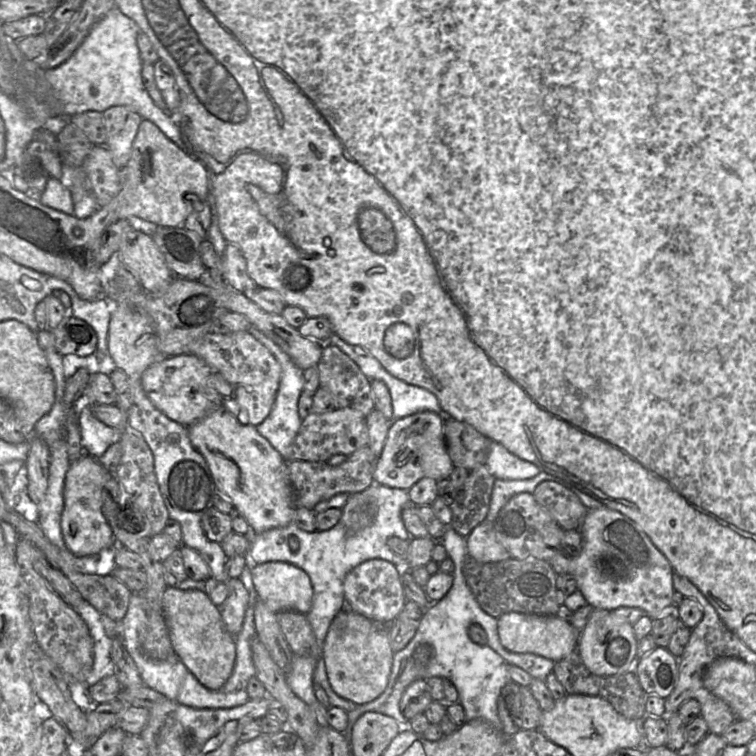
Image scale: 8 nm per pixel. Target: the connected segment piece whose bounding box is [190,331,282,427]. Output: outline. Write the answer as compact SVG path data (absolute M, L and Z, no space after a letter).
M248 331L230 334L207 333L190 344L190 354L201 358L216 372L220 373L231 386L231 394L223 399L223 408L236 417L242 424L257 426L270 414L281 379L281 366L274 355L254 338Z

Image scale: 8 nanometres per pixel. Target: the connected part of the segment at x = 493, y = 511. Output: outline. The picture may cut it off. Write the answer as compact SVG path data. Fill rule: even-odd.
M541 471L537 476L529 479L505 480L496 478L486 520L494 522L501 508L512 496L522 492L533 493L535 488L543 481L556 482L571 490L572 488L577 490L577 487L571 481L564 480L563 478L544 471Z

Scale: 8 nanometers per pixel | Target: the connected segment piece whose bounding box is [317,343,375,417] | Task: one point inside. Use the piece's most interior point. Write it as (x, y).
(338, 373)

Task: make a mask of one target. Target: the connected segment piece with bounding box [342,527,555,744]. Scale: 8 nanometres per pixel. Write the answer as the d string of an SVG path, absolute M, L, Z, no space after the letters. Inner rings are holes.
M449 527L441 539L435 539L436 544L442 544L448 557L455 565L453 584L447 595L438 602L432 602L424 612L417 632L408 645L394 653L393 665L385 691L372 702L358 705L347 712L348 727L344 731L350 744L351 730L358 718L366 712L378 712L394 718L401 728L410 728L410 721L400 710L400 701L406 688L416 680L428 680L431 677L449 679L457 688L459 703L465 710L466 722L483 718L497 730L502 731L498 717L497 701L502 688L511 681L508 665L515 665L533 678L545 680L553 672L554 661L532 653L514 653L506 650L500 642L497 618L487 614L478 604L463 575L463 564L467 555L467 536L463 537L452 527ZM471 624L479 624L487 634L487 645L474 643L469 635Z

